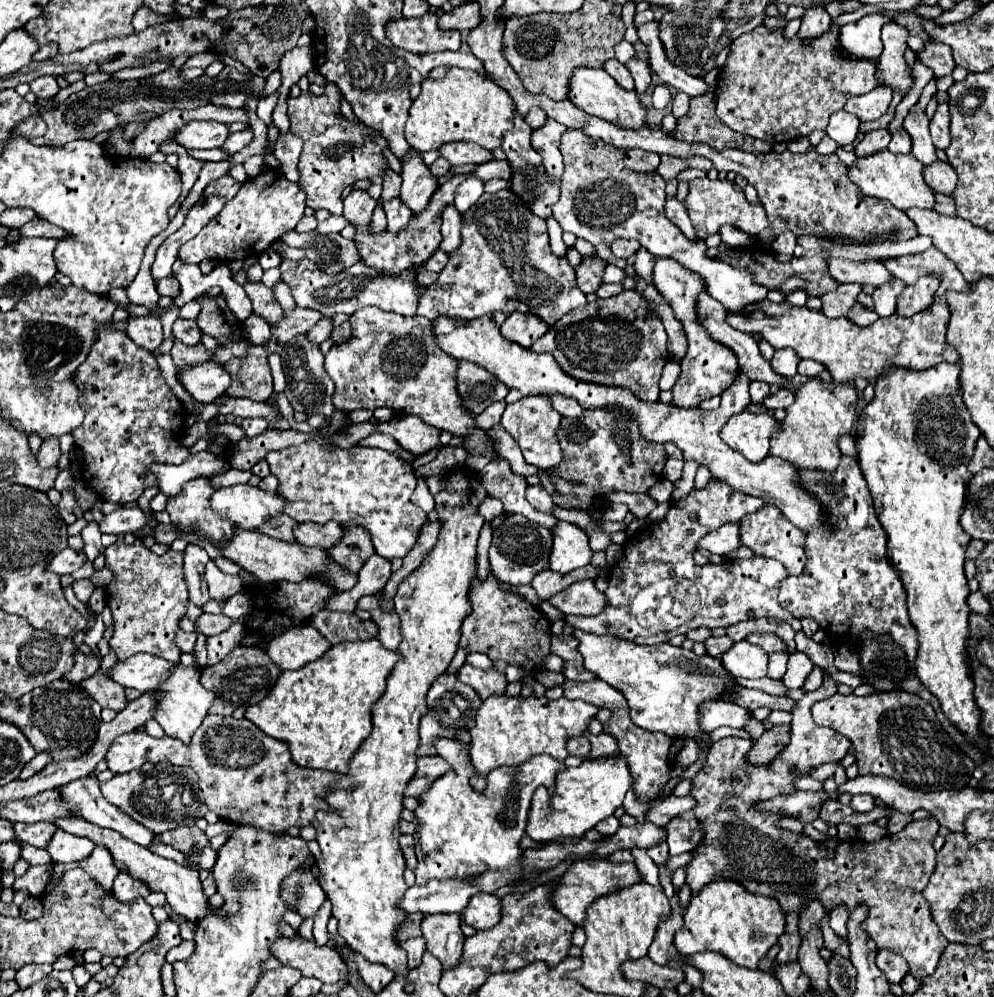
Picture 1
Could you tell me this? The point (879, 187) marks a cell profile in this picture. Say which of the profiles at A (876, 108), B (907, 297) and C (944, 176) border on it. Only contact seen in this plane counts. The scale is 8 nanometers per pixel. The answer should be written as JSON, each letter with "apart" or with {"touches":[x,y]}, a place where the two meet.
{"A":"apart","B":"apart","C":{"touches":[924,179]}}

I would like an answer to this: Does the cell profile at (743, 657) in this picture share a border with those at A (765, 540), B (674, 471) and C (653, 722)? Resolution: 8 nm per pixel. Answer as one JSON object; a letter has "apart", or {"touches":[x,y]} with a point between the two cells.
{"A":"apart","B":"apart","C":{"touches":[725,668]}}

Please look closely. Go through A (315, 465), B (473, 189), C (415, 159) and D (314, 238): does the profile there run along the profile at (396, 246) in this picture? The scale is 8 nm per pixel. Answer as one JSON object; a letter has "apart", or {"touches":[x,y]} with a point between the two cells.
{"A":"apart","B":{"touches":[456,188]},"C":{"touches":[427,202]},"D":{"touches":[357,253]}}

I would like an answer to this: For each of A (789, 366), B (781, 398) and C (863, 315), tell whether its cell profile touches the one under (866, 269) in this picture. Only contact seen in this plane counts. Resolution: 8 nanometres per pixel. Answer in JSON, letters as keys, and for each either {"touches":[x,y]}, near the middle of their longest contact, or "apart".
{"A":"apart","B":"apart","C":"apart"}

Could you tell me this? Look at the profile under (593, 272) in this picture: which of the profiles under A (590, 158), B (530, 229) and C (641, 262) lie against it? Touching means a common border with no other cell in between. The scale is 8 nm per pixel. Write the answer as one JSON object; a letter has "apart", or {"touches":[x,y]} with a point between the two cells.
{"A":{"touches":[601,258]},"B":{"touches":[578,285]},"C":"apart"}

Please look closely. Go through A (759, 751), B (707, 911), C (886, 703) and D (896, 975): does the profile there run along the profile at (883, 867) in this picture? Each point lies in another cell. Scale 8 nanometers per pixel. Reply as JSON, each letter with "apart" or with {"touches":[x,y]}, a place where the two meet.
{"A":{"touches":[775,756]},"B":{"touches":[744,888]},"C":{"touches":[827,726]},"D":{"touches":[898,954]}}

